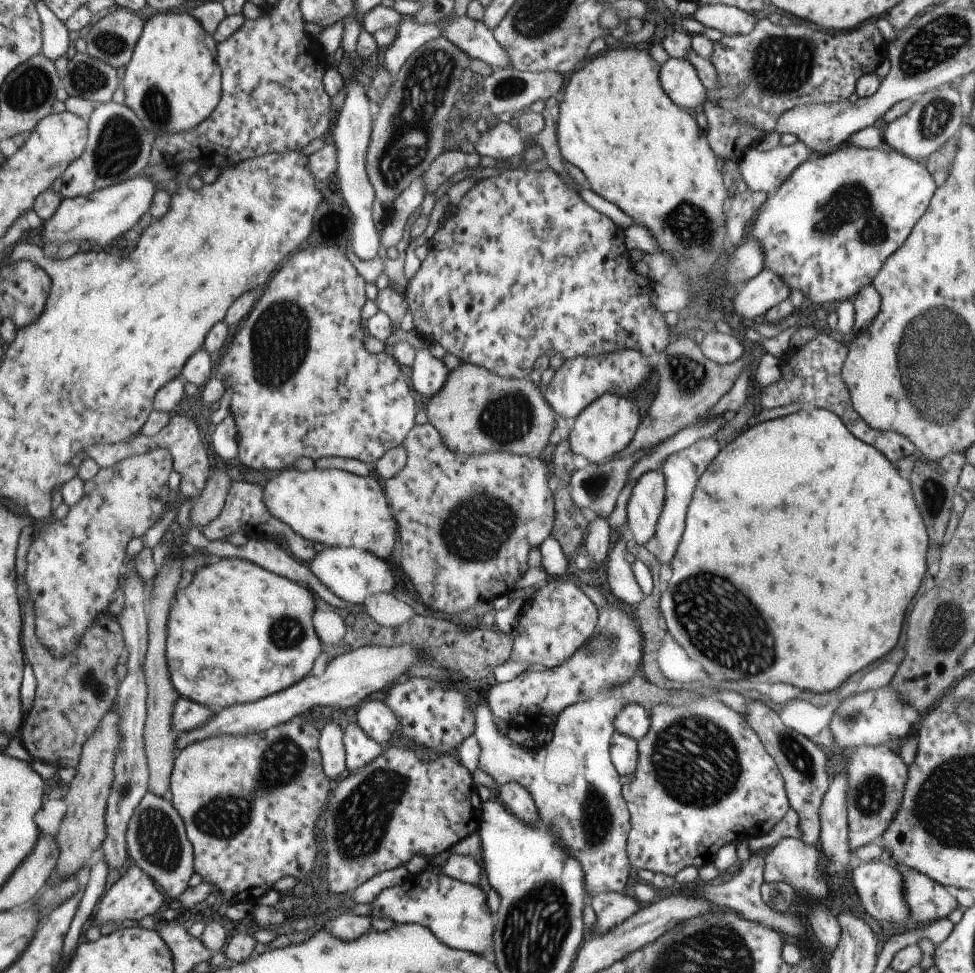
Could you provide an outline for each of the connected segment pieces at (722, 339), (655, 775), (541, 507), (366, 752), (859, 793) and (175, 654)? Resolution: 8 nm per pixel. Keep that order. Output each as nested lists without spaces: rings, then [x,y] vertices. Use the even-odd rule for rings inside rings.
[[[710,332],[703,334],[699,348],[706,360],[719,365],[735,363],[744,354],[741,344],[732,334]]]
[[[699,698],[695,702],[684,702],[680,705],[659,704],[649,709],[649,730],[647,734],[637,741],[637,764],[632,773],[629,783],[621,785],[621,795],[626,804],[629,814],[629,833],[626,841],[627,860],[634,869],[644,869],[652,875],[661,873],[667,876],[674,876],[677,872],[687,866],[700,868],[707,863],[713,863],[717,850],[727,844],[737,844],[750,837],[762,836],[773,828],[785,812],[790,808],[784,792],[784,783],[771,756],[767,754],[759,736],[751,726],[747,726],[744,718],[733,712],[723,702],[715,698]]]
[[[430,423],[415,424],[407,434],[403,444],[406,460],[403,468],[392,478],[381,481],[381,488],[387,506],[391,508],[391,514],[399,526],[399,568],[407,576],[414,592],[417,593],[420,604],[432,612],[442,612],[443,614],[461,614],[468,608],[480,602],[492,601],[497,596],[503,594],[511,595],[515,588],[515,582],[523,578],[523,574],[529,570],[527,566],[528,552],[532,548],[539,548],[541,542],[551,534],[554,522],[554,501],[553,492],[547,486],[550,467],[539,458],[533,458],[531,455],[509,454],[507,452],[489,452],[487,454],[455,454],[441,442],[435,428]]]
[[[356,723],[348,724],[342,731],[344,766],[349,773],[362,768],[382,752],[383,746],[373,742]]]
[[[883,743],[877,746],[845,747],[841,750],[841,762],[847,772],[846,836],[847,848],[852,853],[855,848],[878,842],[878,838],[887,830],[887,824],[891,824],[903,800],[908,766]]]
[[[222,558],[215,564],[205,565],[199,569],[199,572],[193,574],[191,582],[184,588],[177,590],[174,593],[173,604],[167,612],[167,621],[165,622],[165,662],[169,682],[173,686],[173,690],[181,698],[187,698],[191,702],[201,704],[201,706],[213,708],[227,708],[231,704],[251,703],[261,698],[270,696],[271,694],[279,693],[289,686],[299,682],[309,674],[313,666],[313,662],[319,658],[319,654],[324,650],[320,645],[315,632],[313,632],[313,624],[311,624],[311,614],[315,598],[308,591],[307,587],[303,584],[291,582],[283,576],[267,572],[263,568],[259,568],[257,564],[241,560],[241,558]]]

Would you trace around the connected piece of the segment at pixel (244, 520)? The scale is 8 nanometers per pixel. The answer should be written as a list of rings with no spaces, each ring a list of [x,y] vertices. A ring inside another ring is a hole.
[[[230,482],[221,512],[207,526],[199,528],[199,531],[209,541],[225,541],[234,536],[235,532],[243,531],[249,539],[272,541],[285,548],[291,557],[301,564],[309,563],[309,560],[317,552],[317,547],[313,543],[307,542],[305,538],[299,538],[297,534],[291,534],[289,528],[283,522],[279,522],[267,512],[267,508],[263,504],[262,488],[251,484],[251,482]]]

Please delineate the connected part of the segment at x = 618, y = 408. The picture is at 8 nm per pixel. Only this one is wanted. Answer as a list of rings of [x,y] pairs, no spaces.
[[[603,394],[569,422],[568,442],[571,454],[580,455],[593,463],[613,459],[613,454],[619,454],[627,448],[639,422],[637,406],[628,397]]]

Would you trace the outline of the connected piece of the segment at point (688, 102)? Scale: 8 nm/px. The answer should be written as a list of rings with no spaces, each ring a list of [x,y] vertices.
[[[670,57],[659,64],[657,80],[664,94],[676,106],[691,113],[699,113],[699,104],[705,100],[705,88],[697,78],[693,66],[685,59]]]

